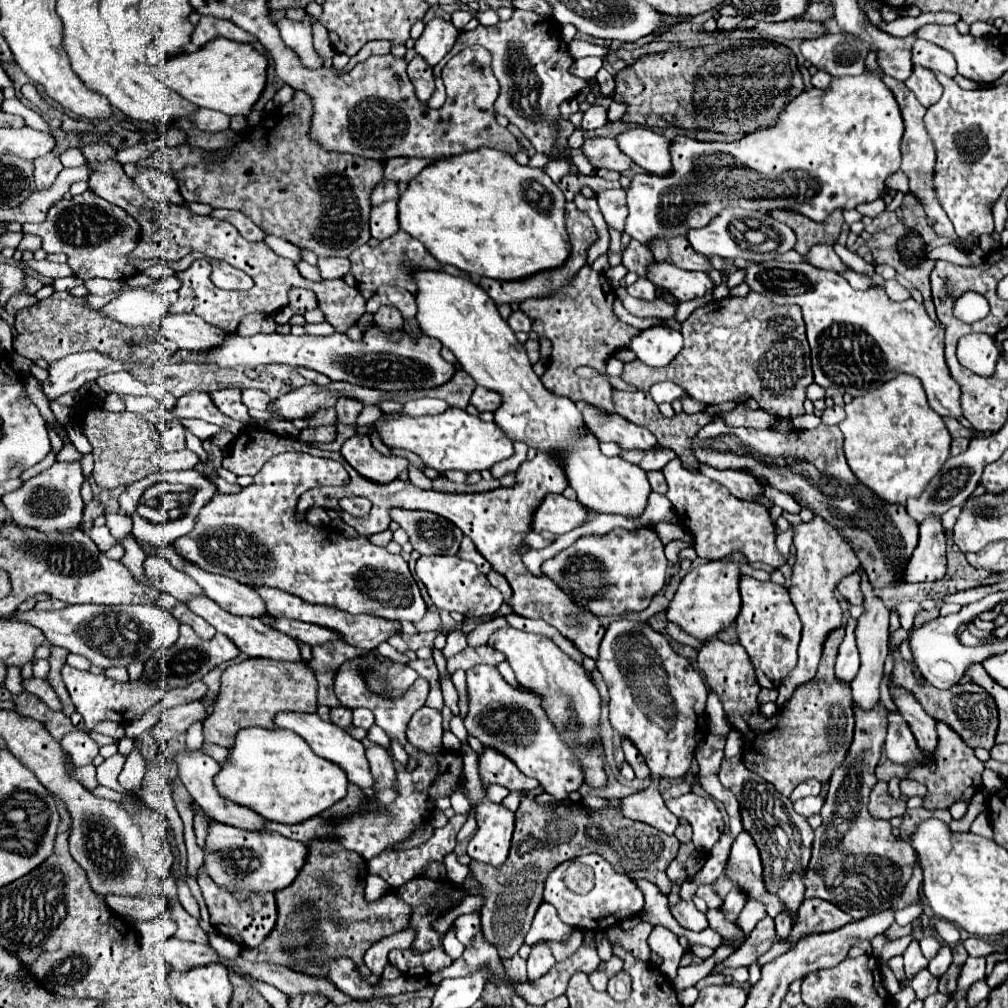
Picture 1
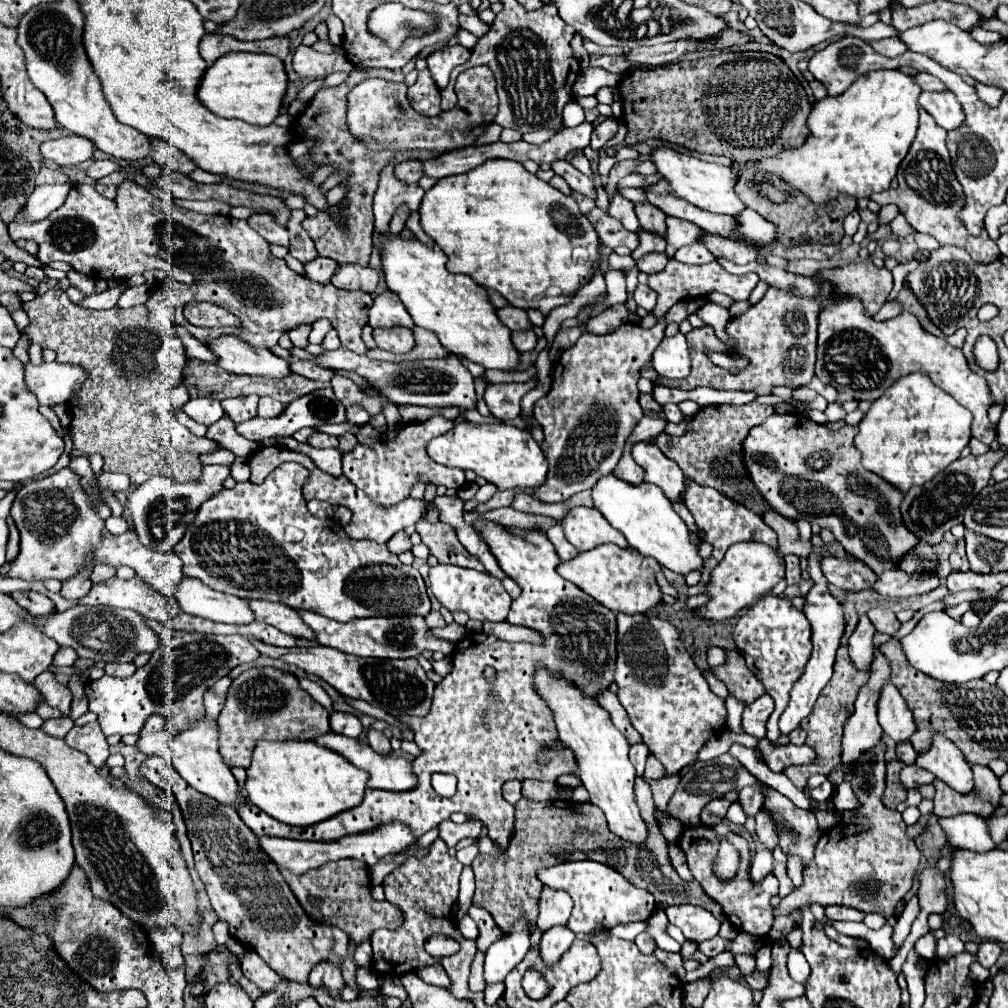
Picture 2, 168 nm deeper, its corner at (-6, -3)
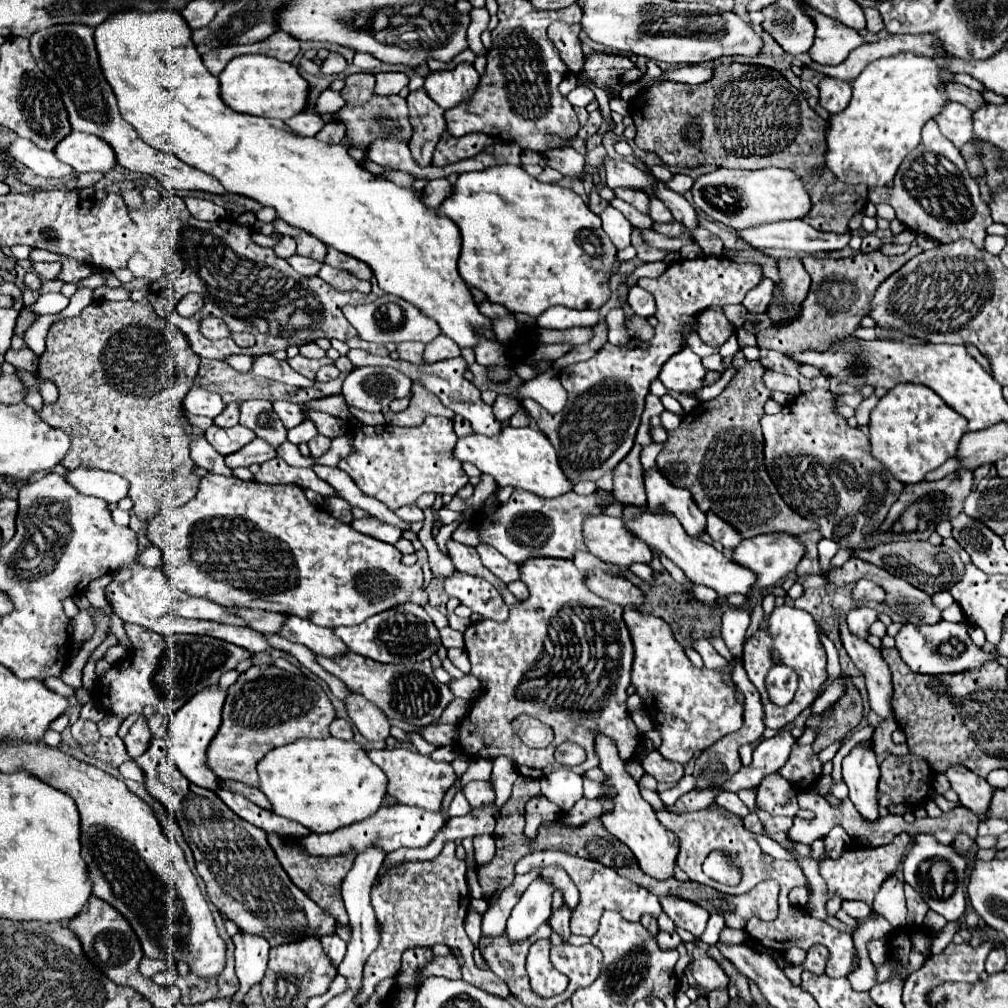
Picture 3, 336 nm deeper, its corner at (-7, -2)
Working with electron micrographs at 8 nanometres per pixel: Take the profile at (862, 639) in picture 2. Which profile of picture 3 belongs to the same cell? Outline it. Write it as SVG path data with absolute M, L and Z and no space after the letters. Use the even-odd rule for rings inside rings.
M855 607L847 613L847 625L851 629L853 635L861 637L861 639L867 639L867 629L873 621L877 621L877 611L871 609L871 607Z

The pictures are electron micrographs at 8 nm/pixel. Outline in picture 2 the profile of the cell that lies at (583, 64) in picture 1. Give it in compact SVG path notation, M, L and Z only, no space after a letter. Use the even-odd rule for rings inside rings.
M588 66L582 68L578 74L578 80L574 84L574 96L594 96L598 92L598 88L602 86L618 86L620 82L620 74L612 74L600 66Z

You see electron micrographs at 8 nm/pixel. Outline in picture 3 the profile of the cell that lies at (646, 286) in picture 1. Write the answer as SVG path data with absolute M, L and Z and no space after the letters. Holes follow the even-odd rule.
M635 285L631 291L629 291L629 297L627 297L627 303L629 307L633 309L635 315L641 315L645 319L653 317L655 315L655 299L649 291L641 289L639 285Z

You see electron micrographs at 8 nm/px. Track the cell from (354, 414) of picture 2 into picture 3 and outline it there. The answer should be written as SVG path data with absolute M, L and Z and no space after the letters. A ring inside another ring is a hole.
M355 367L343 381L347 405L363 411L381 411L393 399L411 395L411 379L393 367Z

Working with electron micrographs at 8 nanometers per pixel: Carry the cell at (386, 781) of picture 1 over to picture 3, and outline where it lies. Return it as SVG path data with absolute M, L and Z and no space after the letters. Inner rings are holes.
M349 693L345 697L345 709L351 717L351 721L355 723L357 731L367 739L367 741L381 741L389 737L389 721L383 715L383 711L379 711L379 707L375 703L371 703L369 699L365 699L359 693Z

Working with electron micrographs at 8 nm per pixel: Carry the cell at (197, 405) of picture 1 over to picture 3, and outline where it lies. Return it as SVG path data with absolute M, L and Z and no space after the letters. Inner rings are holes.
M193 387L183 399L183 409L193 415L205 415L205 417L215 419L225 409L225 403L221 401L219 393L211 393L207 389Z

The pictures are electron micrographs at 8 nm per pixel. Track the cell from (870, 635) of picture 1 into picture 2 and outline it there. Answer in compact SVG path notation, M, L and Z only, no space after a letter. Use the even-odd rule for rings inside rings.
M874 646L874 660L872 660L872 666L870 666L870 678L860 688L860 694L858 694L858 700L856 700L856 710L848 718L846 728L844 728L844 738L842 738L842 766L846 766L846 764L852 766L866 748L872 748L874 744L878 744L878 740L882 736L882 728L880 728L878 718L876 718L876 714L878 714L876 712L876 702L878 702L878 692L882 692L882 684L886 684L888 678L890 678L890 664L888 664L886 656L882 656L882 650L878 646Z

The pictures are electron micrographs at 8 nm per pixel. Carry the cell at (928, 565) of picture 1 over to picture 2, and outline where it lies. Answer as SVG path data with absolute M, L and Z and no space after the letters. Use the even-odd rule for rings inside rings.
M892 570L884 572L872 588L886 598L908 598L924 594L936 586L940 586L938 576L928 576L928 572L922 572L922 576L906 576L906 572Z

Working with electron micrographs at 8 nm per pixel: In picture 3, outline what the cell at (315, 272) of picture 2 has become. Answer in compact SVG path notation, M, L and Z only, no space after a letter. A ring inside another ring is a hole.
M291 255L289 259L287 259L287 263L295 269L295 271L299 271L301 275L307 275L307 277L313 277L313 275L317 275L317 271L321 269L321 265L323 263L317 263L317 261L313 261L313 259L307 259L307 257L303 257L303 255Z

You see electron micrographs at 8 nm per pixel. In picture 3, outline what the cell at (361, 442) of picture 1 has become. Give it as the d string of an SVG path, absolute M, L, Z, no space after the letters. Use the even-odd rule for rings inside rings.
M429 415L419 427L359 425L355 431L347 429L347 435L353 441L353 451L343 457L337 467L349 473L363 495L379 499L391 511L403 505L413 505L423 493L457 495L457 491L469 483L461 463L451 457L457 443L451 419Z

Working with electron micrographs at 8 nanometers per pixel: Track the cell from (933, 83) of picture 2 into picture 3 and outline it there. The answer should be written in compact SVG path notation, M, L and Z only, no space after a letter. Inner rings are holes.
M947 83L945 89L947 89L951 101L957 101L957 103L969 107L971 111L977 111L979 107L983 107L983 103L987 103L981 93L971 91L971 89L967 89L967 87L959 85L959 83Z

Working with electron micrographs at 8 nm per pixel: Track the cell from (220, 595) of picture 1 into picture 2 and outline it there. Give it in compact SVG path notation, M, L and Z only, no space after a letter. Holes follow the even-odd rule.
M246 600L250 604L250 610L254 612L254 618L260 622L266 622L286 634L298 636L298 638L306 638L306 640L314 640L314 632L302 622L302 618L296 614L296 610L282 606L282 604L274 604L274 602L264 602L264 600Z

